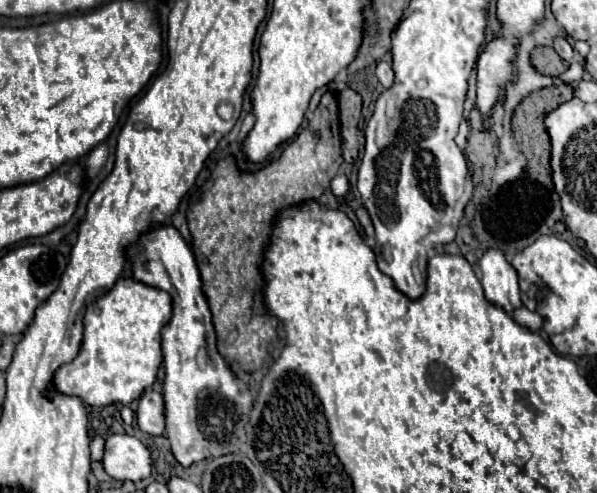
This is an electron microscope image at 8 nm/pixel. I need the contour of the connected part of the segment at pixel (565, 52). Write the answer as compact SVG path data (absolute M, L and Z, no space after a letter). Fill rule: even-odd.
M559 38L557 42L555 42L555 52L565 60L565 62L573 62L573 54L575 54L575 50L573 50L573 46L565 40L565 38Z

